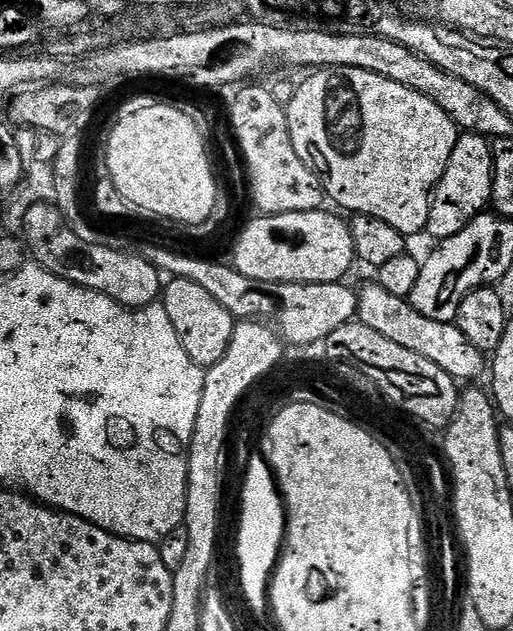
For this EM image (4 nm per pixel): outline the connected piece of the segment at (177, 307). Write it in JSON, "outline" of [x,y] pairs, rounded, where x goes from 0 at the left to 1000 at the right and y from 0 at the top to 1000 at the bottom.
{"outline":[[[353,439],[333,441],[318,453],[316,480],[324,487],[324,499],[331,499],[331,512],[339,512],[339,525],[347,525],[355,556],[363,556],[363,563],[370,563],[370,569],[378,569],[378,575],[392,585],[404,588],[417,582],[417,575],[441,563],[441,550],[448,550],[460,523],[462,510],[448,493],[441,493],[441,487],[433,487],[433,480],[425,480],[409,461]]]}

